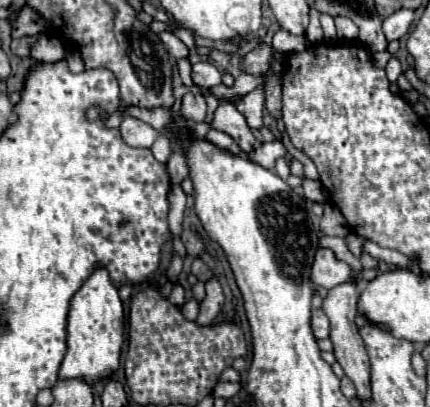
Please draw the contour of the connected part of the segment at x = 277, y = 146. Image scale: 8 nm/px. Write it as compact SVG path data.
M270 141L270 143L264 143L264 145L260 145L258 149L254 149L252 155L248 155L248 157L250 157L252 161L256 161L258 165L274 171L276 159L284 157L286 153L288 153L288 149L284 147L282 141Z

